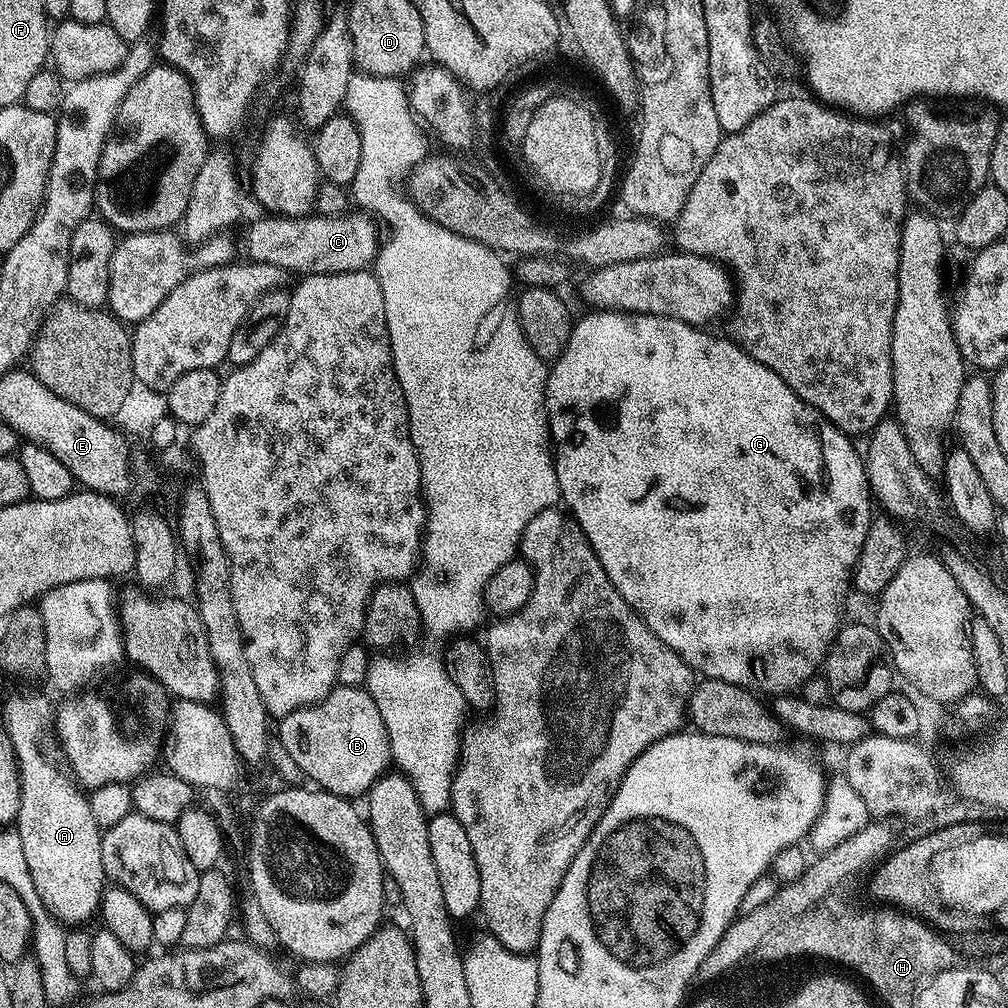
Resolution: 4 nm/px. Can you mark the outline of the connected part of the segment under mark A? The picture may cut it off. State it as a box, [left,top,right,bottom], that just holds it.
[2,700,106,926]

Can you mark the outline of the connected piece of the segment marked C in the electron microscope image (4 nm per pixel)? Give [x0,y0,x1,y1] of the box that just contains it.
[247,210,382,277]

